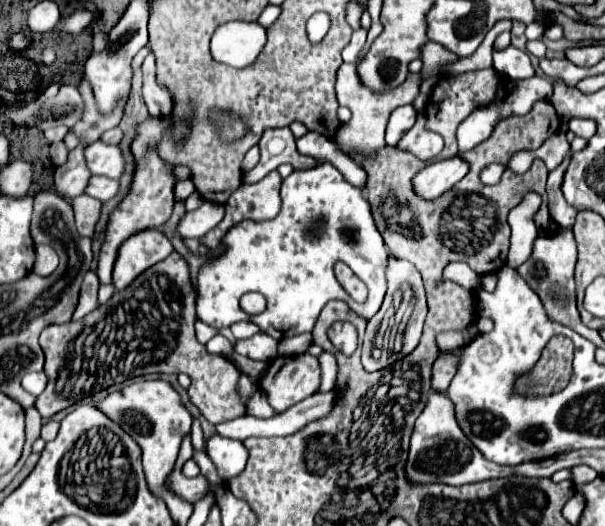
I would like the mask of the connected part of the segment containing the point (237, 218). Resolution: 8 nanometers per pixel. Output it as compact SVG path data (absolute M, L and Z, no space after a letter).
M271 171L265 179L253 185L241 183L241 187L225 203L223 221L201 237L201 245L205 245L209 251L215 251L223 245L223 237L235 223L241 223L245 219L251 221L275 219L281 211L279 187L281 175L277 171Z

